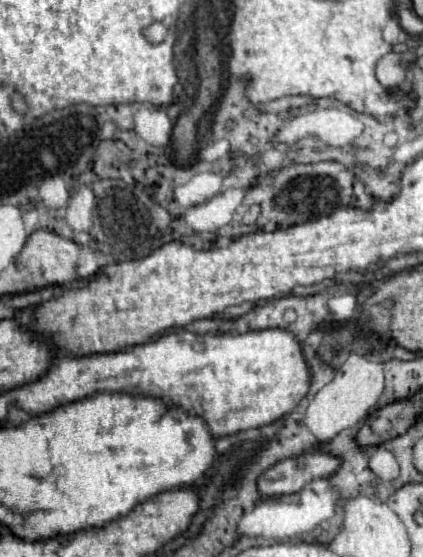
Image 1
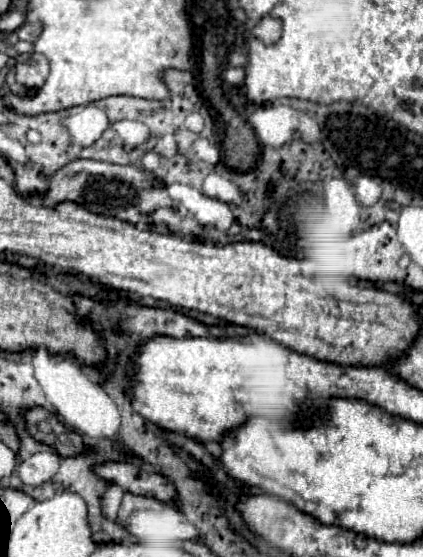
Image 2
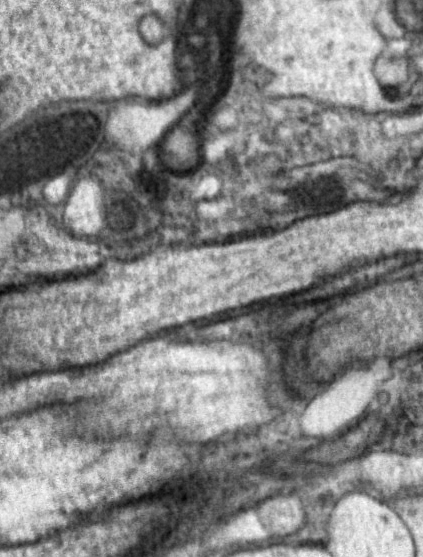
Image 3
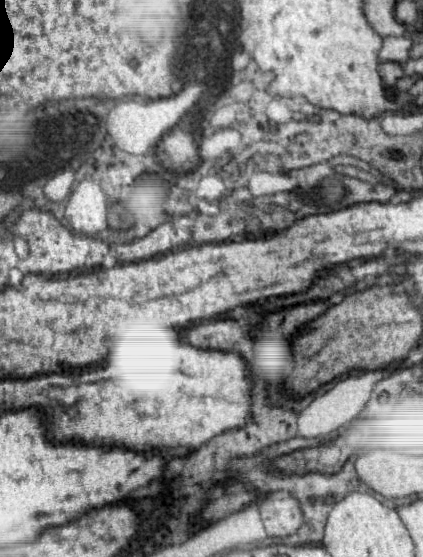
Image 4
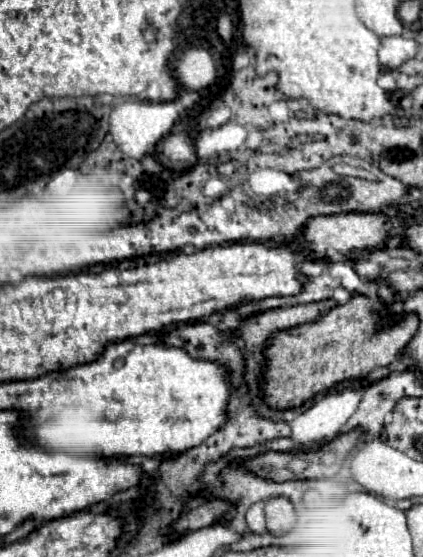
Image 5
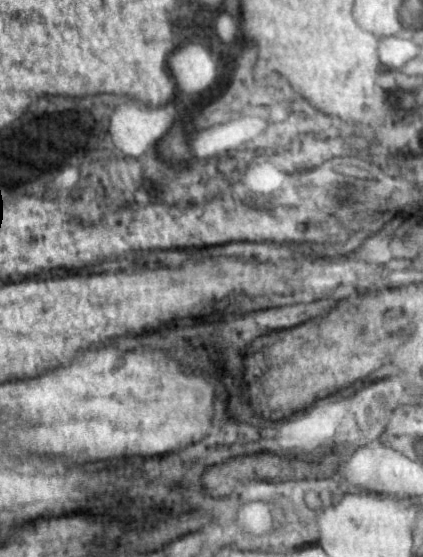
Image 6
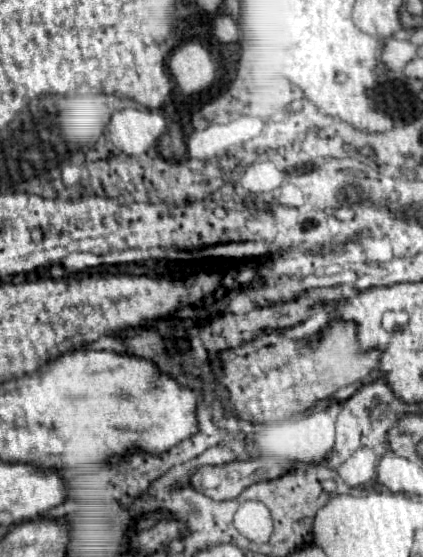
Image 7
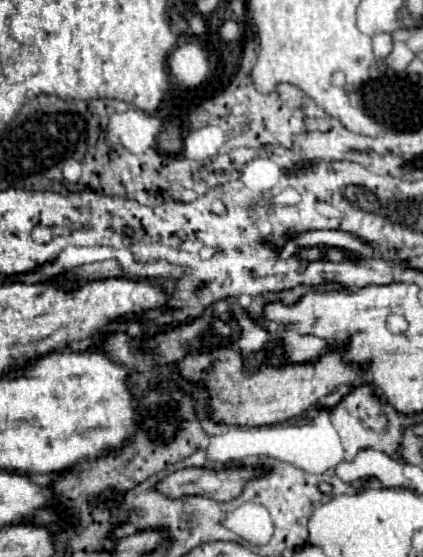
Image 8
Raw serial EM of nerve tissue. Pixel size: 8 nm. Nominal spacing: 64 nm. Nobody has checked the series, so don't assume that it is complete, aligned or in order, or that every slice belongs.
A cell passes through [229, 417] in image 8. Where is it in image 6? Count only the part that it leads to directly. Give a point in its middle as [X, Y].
[286, 371]

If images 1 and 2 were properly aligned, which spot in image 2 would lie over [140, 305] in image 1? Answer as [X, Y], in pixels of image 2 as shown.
[282, 305]

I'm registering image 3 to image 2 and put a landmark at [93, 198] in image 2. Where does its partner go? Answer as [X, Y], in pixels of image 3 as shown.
[329, 198]

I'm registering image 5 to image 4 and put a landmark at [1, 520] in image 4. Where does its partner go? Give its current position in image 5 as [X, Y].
[1, 520]

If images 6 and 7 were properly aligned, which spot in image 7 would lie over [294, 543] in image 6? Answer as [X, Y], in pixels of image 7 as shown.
[294, 543]

